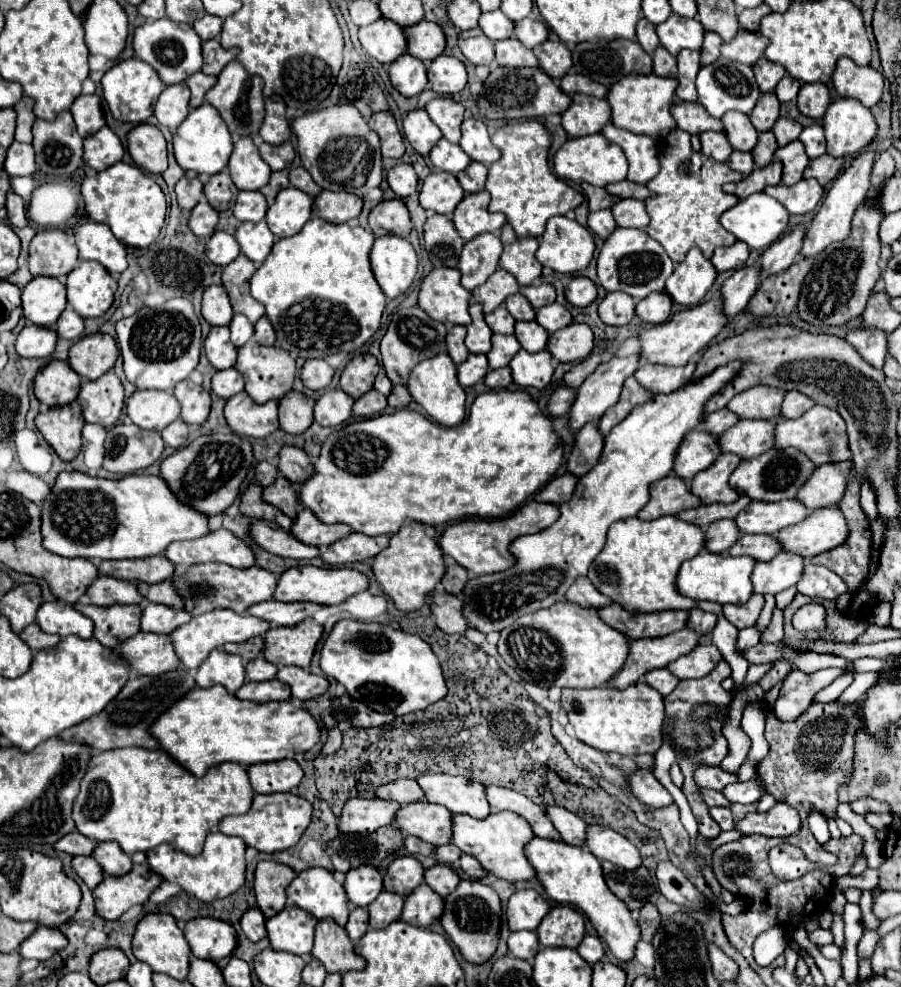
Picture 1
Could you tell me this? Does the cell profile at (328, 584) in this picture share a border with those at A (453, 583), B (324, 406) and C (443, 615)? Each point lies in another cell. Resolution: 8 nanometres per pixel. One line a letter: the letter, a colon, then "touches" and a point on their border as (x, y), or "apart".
A: apart
B: apart
C: apart

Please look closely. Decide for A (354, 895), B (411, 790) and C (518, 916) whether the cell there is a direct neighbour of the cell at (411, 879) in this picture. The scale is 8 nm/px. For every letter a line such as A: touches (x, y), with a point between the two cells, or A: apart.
A: touches (382, 881)
B: apart
C: apart

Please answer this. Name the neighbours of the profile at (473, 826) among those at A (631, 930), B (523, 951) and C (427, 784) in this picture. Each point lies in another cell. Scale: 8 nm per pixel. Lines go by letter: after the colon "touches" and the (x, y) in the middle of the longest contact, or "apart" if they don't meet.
A: touches (527, 857)
B: apart
C: touches (473, 816)

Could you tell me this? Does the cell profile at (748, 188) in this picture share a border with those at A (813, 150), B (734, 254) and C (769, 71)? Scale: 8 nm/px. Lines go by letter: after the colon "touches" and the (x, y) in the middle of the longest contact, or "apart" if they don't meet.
A: apart
B: apart
C: apart

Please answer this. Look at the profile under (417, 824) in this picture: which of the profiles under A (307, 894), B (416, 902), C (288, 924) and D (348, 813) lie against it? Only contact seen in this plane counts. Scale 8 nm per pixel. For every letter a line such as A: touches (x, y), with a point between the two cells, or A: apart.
A: apart
B: apart
C: apart
D: touches (395, 815)

